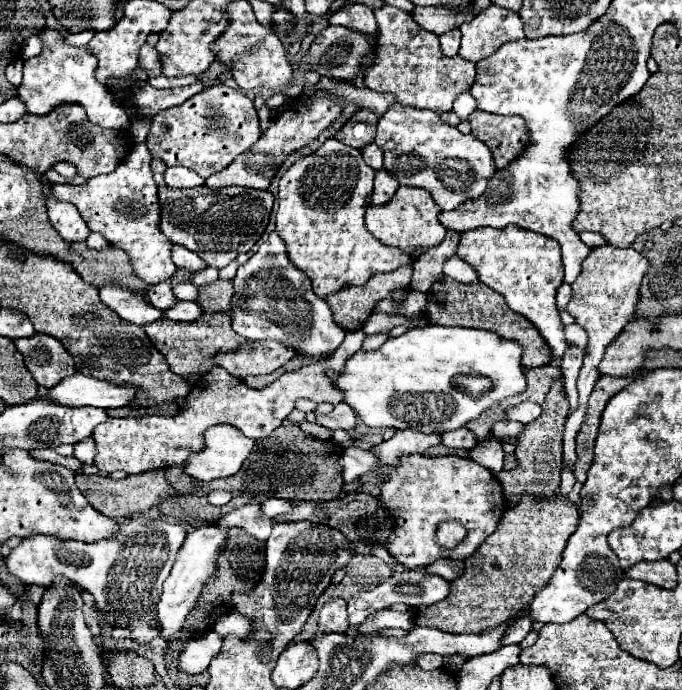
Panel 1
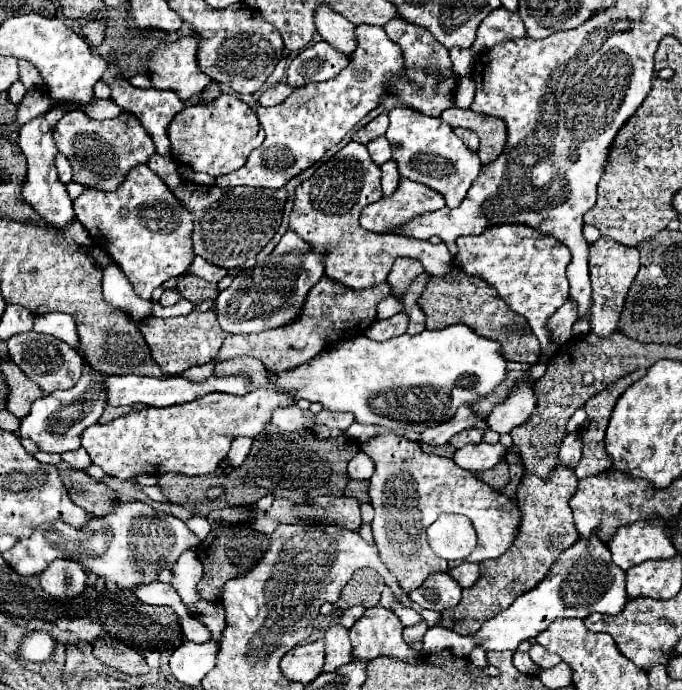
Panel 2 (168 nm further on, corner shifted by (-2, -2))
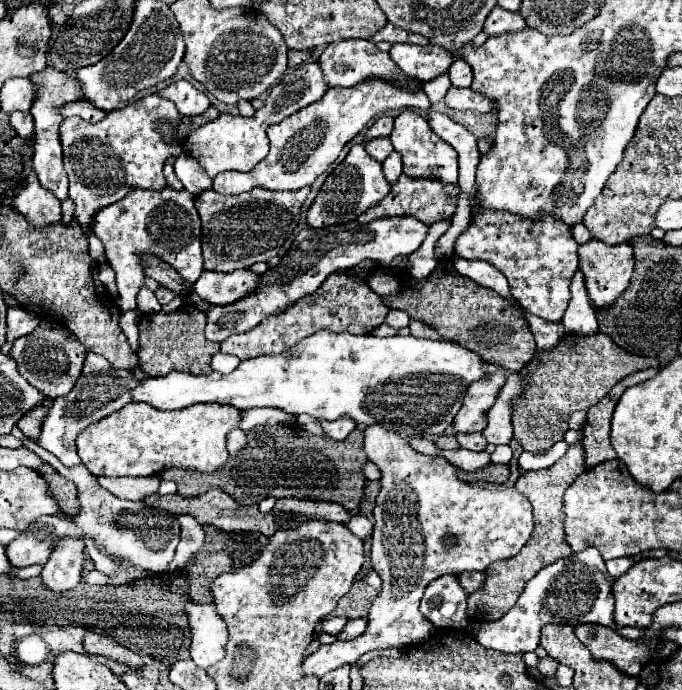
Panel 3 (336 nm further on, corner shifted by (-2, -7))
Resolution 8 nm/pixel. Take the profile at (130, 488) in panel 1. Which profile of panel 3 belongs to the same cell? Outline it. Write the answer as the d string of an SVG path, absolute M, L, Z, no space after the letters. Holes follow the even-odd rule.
M40 465L36 467L40 475L44 475L44 481L48 483L48 493L56 499L58 507L66 515L78 515L80 505L78 505L78 495L76 495L76 485L68 479L64 479L56 469L50 465Z

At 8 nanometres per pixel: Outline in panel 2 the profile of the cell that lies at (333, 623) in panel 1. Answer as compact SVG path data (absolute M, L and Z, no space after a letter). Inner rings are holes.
M334 624L326 628L324 642L326 642L326 664L322 670L336 670L352 660L350 634L348 628L344 628L342 624Z

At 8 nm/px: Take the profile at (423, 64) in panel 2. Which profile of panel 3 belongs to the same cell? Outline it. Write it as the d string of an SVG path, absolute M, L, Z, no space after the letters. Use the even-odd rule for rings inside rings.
M386 23L384 29L372 35L372 41L388 41L388 43L416 43L416 45L428 45L428 39L424 35L408 33L392 23Z

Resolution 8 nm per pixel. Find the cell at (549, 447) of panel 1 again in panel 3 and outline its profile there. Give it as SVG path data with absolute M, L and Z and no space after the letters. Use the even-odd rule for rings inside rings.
M566 333L554 349L542 351L536 361L536 371L524 375L526 387L522 395L512 403L514 439L532 453L542 453L554 443L562 441L564 433L568 431L568 417L574 411L592 407L626 375L648 367L660 367L658 359L628 355L624 349L616 347L616 343L612 343L612 339L608 339L608 335L604 333L594 333L588 337Z

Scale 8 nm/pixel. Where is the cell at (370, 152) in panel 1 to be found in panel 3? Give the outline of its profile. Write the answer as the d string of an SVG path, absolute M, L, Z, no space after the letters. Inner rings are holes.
M376 137L376 139L368 141L364 147L366 147L366 151L368 151L376 161L384 161L384 159L394 151L394 147L392 147L392 143L390 143L390 137Z

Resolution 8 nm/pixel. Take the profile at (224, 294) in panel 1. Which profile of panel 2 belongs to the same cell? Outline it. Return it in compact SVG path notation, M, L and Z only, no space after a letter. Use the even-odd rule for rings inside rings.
M186 274L180 282L178 282L178 290L182 294L182 298L190 300L194 306L200 306L206 300L216 300L220 294L220 288L212 282L204 282L202 278L196 278L192 274Z

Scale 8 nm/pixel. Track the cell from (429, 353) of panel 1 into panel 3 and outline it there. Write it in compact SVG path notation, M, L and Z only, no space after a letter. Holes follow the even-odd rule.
M316 331L314 335L304 337L292 349L278 355L260 355L248 361L242 361L232 373L208 373L208 375L188 375L188 373L168 373L166 377L148 377L142 379L136 391L132 393L134 401L144 401L156 409L184 409L194 403L220 403L232 405L236 409L248 407L274 407L290 415L308 413L320 421L336 421L342 415L352 417L356 423L374 425L380 423L404 439L442 435L452 417L462 405L466 385L484 377L482 361L478 355L466 347L458 347L452 341L428 341L416 337L376 337L376 335L352 335L348 331Z

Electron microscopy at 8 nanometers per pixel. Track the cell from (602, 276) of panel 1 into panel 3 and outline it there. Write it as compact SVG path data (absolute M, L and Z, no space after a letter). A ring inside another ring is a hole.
M590 239L588 243L578 247L580 255L580 271L584 275L586 291L594 307L608 307L614 303L614 299L628 287L632 269L634 269L634 255L630 245L606 245L598 239Z

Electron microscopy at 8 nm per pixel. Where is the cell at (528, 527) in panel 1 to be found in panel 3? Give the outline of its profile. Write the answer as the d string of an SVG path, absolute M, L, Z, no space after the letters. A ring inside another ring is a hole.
M574 443L568 447L564 457L560 457L552 467L542 471L526 471L518 477L516 489L528 497L528 501L534 507L534 531L528 539L528 543L520 549L520 553L508 561L492 563L492 567L486 569L486 583L480 591L472 593L468 597L468 617L474 617L476 621L496 621L504 613L510 611L510 607L516 603L520 593L524 591L524 585L546 565L572 555L572 549L564 543L564 525L560 513L562 495L568 489L568 485L586 469L584 463L584 445Z

